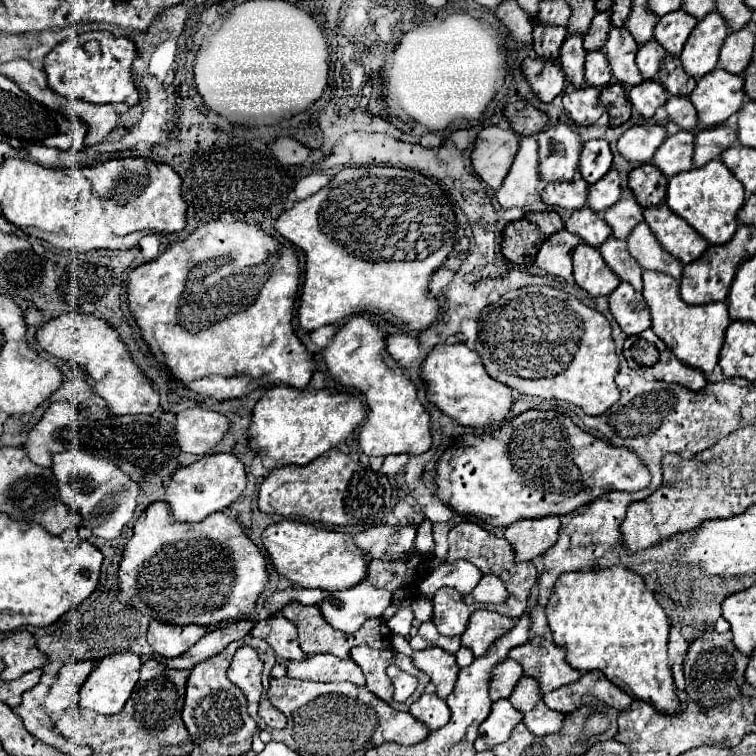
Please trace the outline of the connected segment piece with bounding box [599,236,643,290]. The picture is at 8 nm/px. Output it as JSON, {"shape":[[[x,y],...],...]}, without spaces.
{"shape":[[[609,238],[607,242],[603,242],[599,246],[599,252],[603,256],[603,260],[607,262],[607,266],[625,282],[629,282],[635,290],[641,290],[643,282],[641,282],[641,266],[631,258],[631,254],[627,252],[627,242],[625,240],[617,240],[617,238]]]}

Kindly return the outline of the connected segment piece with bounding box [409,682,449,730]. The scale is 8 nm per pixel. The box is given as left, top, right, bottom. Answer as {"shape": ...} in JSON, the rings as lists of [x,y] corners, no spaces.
{"shape":[[[431,682],[427,684],[425,692],[421,694],[421,698],[417,702],[413,702],[409,712],[417,720],[425,722],[431,730],[437,730],[437,728],[441,728],[441,726],[445,726],[449,722],[449,708],[447,708],[445,700],[437,698]]]}

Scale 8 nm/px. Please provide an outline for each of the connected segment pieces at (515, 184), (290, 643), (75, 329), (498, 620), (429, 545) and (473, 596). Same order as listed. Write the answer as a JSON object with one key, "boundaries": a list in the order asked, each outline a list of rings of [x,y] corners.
{"boundaries":[[[[523,136],[515,162],[503,180],[503,186],[497,190],[497,202],[501,208],[525,206],[529,196],[539,194],[539,154],[537,142],[531,136]]],[[[281,612],[259,620],[253,626],[251,634],[267,640],[271,648],[275,650],[277,658],[283,658],[283,660],[303,660],[305,658],[303,650],[299,648],[297,628]]],[[[61,314],[41,326],[37,342],[51,356],[69,360],[77,368],[85,370],[91,388],[107,402],[111,414],[153,414],[157,410],[159,392],[155,390],[153,380],[149,380],[133,362],[127,344],[109,322],[89,314]]],[[[475,610],[469,618],[467,630],[461,636],[461,646],[473,650],[475,656],[483,656],[495,638],[503,636],[513,626],[513,620],[489,610]]],[[[425,518],[425,520],[419,524],[419,528],[417,528],[417,540],[415,540],[415,548],[419,550],[419,554],[423,554],[423,556],[431,556],[433,546],[435,546],[435,542],[433,542],[433,530],[431,530],[431,522]]],[[[495,575],[483,576],[475,587],[474,592],[465,596],[465,602],[482,603],[486,605],[498,605],[507,600],[507,590],[503,586],[503,582]]]]}

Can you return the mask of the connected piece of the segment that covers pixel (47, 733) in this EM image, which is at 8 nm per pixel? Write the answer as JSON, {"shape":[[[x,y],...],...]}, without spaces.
{"shape":[[[45,684],[33,686],[31,690],[27,690],[23,694],[23,702],[17,708],[13,708],[13,712],[21,716],[25,728],[35,738],[39,738],[41,742],[45,742],[45,744],[49,744],[49,746],[53,746],[57,750],[63,750],[65,744],[67,744],[67,740],[65,740],[65,736],[61,736],[55,730],[51,718],[45,714],[45,710],[41,706],[47,690],[49,690],[49,686],[45,686]]]}

